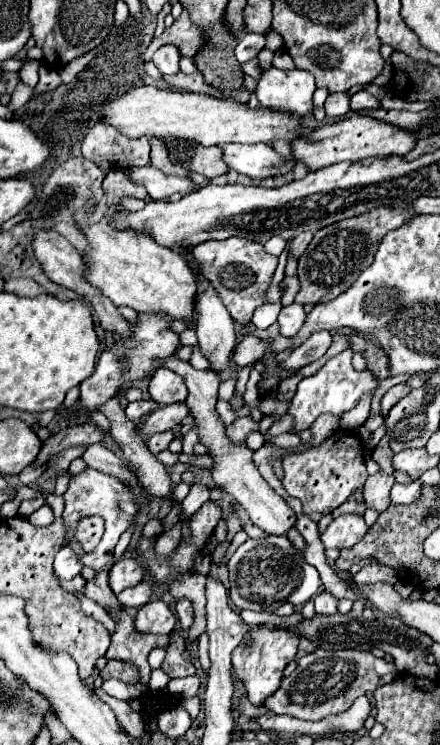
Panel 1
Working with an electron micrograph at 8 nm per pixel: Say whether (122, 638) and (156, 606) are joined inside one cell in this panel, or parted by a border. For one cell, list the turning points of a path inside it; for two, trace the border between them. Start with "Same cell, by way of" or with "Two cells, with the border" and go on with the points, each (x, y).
Two cells, with the border (133, 619), (133, 625), (137, 633), (153, 635), (170, 635)

